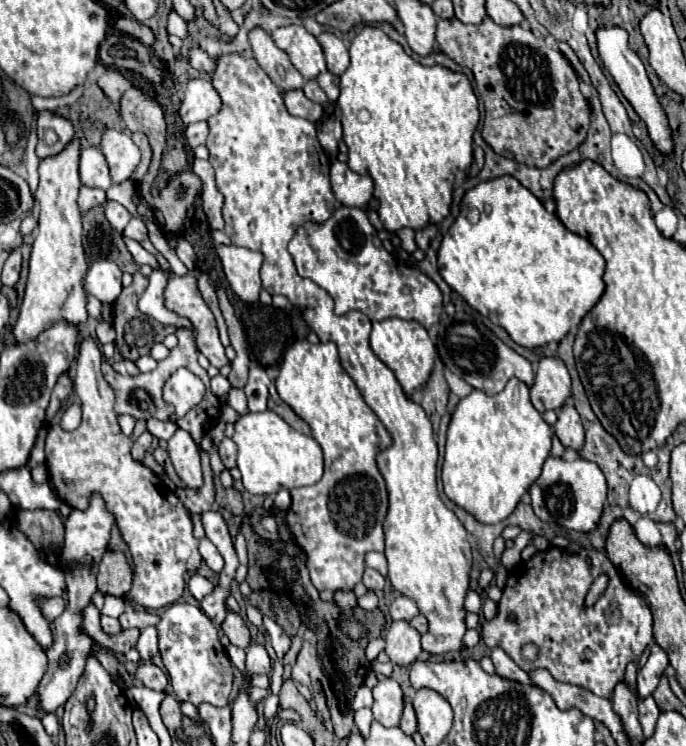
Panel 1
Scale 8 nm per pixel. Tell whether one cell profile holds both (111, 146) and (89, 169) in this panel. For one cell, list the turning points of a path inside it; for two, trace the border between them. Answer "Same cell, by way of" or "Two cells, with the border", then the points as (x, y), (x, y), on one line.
Two cells, with the border (99, 147), (99, 149), (102, 151), (102, 154), (104, 154), (106, 160), (108, 161), (108, 166), (110, 167), (110, 174), (113, 183)

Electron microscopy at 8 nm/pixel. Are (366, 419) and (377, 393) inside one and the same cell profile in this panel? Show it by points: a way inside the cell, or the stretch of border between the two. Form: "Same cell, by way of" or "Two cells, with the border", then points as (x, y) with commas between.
Two cells, with the border (346, 370), (358, 385), (366, 404), (372, 408), (376, 416), (380, 418), (388, 432), (392, 435), (392, 446), (378, 452), (378, 457), (376, 458)

